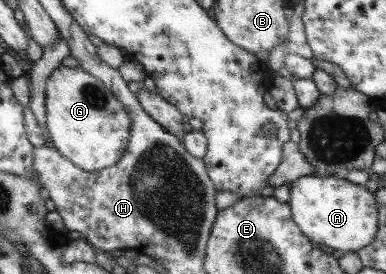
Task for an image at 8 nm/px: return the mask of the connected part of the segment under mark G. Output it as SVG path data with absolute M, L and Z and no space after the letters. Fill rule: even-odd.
M60 65L45 83L45 128L50 146L71 164L88 173L119 161L129 141L131 120L125 108L99 80L79 67Z

